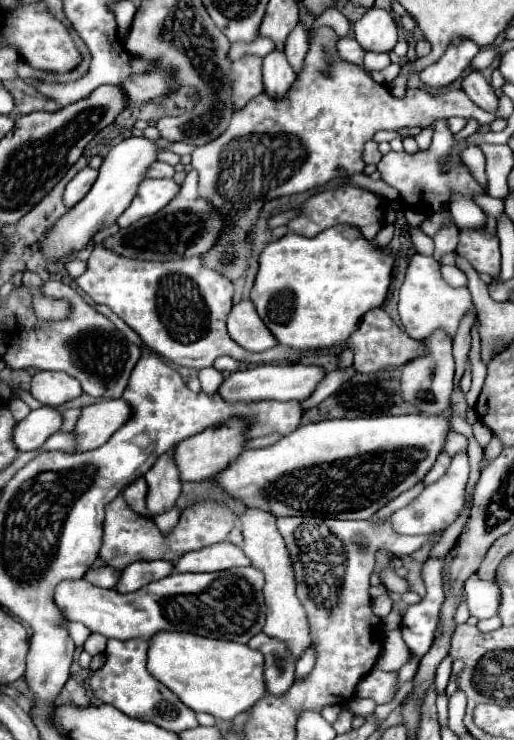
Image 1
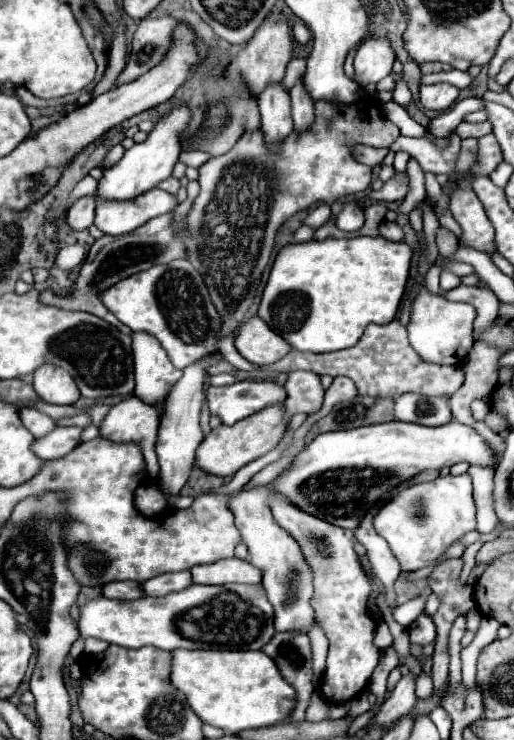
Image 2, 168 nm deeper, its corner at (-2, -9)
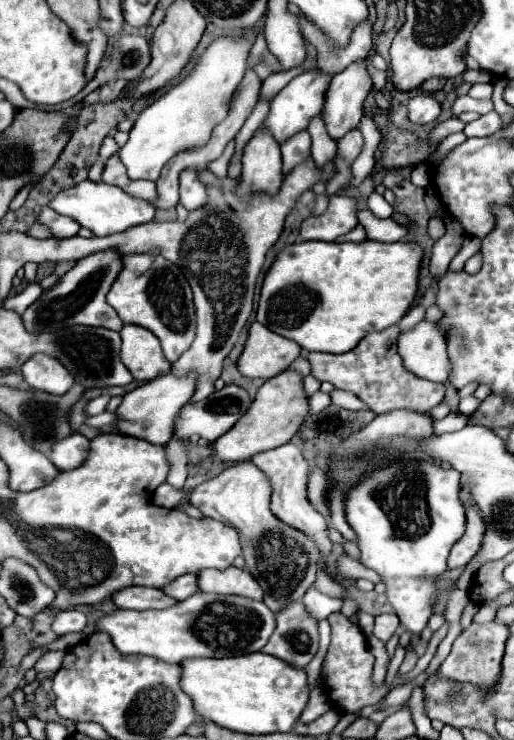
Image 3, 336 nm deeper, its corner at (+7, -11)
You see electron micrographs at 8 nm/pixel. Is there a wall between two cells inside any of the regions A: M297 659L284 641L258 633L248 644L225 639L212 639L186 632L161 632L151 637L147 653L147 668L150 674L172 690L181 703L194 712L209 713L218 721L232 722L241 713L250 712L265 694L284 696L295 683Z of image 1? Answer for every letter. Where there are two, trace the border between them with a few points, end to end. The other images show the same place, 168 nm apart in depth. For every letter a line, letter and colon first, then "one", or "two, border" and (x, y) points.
A: two, border (246, 644), (256, 648), (263, 655), (267, 693)

